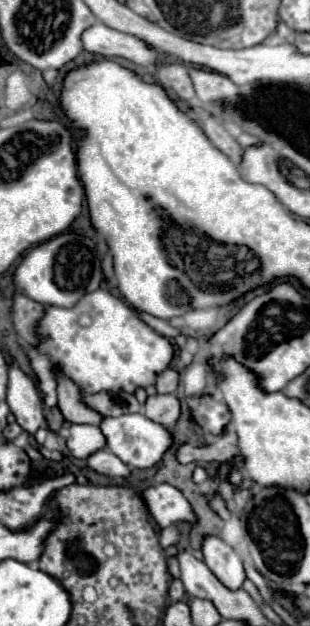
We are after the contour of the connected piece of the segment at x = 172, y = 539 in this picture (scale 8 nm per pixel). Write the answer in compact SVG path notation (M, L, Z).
M168 526L168 528L164 528L164 530L160 532L160 546L162 546L162 548L168 548L168 546L172 546L172 544L178 544L178 540L180 540L180 530L178 530L178 526Z

